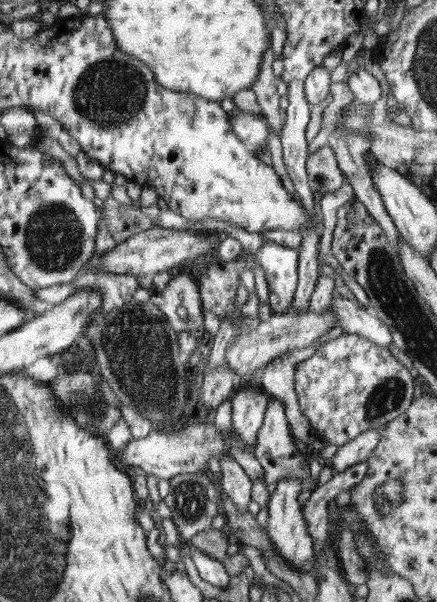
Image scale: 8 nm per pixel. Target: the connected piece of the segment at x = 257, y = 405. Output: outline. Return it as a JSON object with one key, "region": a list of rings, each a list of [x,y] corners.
{"region":[[[237,388],[230,397],[232,403],[233,429],[240,435],[248,453],[257,444],[257,435],[264,423],[267,396],[260,388]]]}

